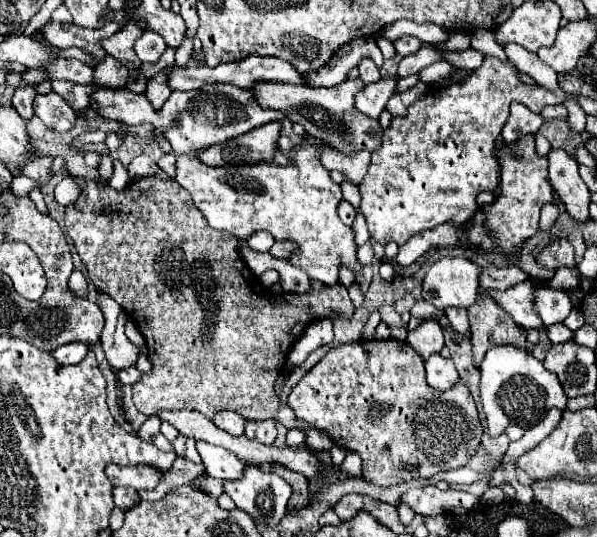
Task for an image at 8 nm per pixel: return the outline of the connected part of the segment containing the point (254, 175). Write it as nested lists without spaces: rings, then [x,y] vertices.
[[[306,136],[304,146],[296,148],[292,160],[280,152],[272,164],[210,167],[188,156],[178,156],[175,180],[190,192],[194,205],[212,228],[230,232],[238,238],[248,238],[256,230],[266,230],[272,232],[276,240],[296,242],[300,250],[290,262],[302,268],[312,280],[336,284],[342,264],[352,272],[362,268],[356,260],[354,232],[340,222],[336,212],[336,204],[342,200],[340,186],[330,180],[328,170],[322,168]]]

